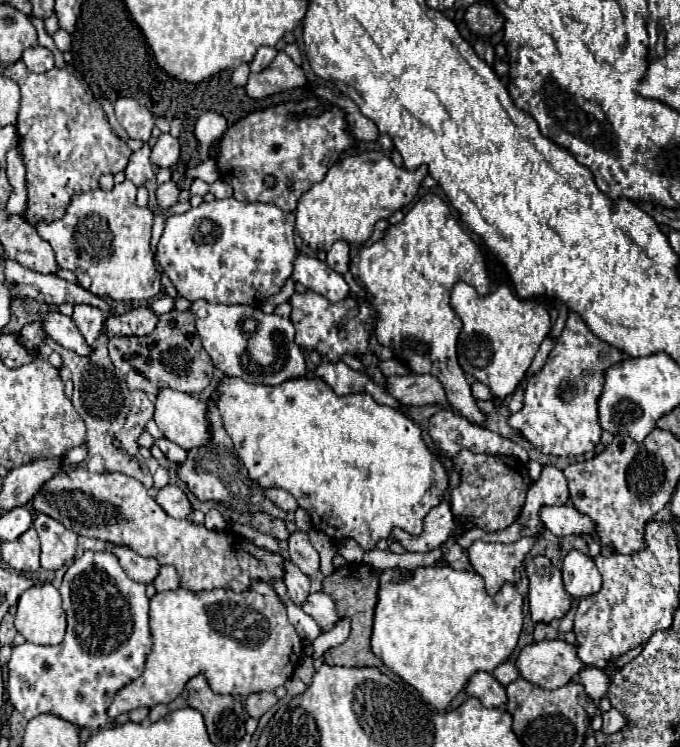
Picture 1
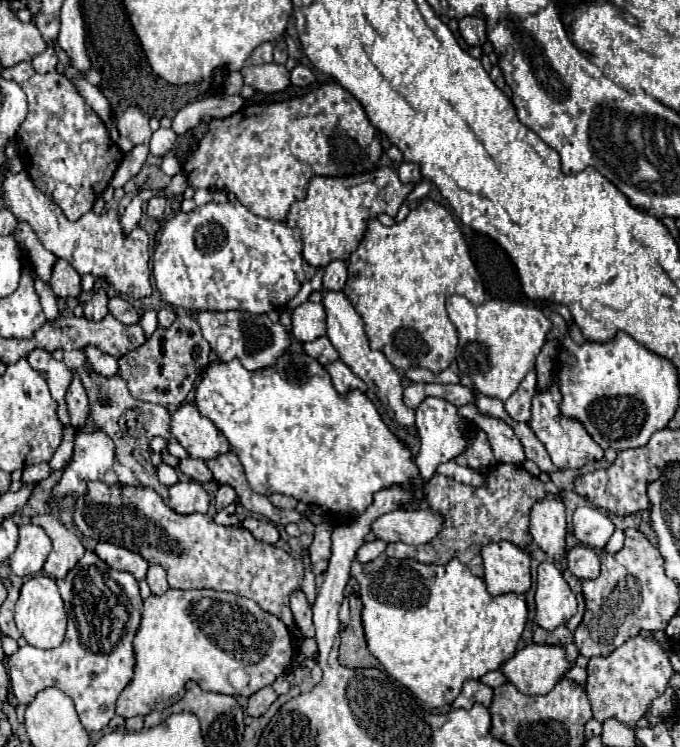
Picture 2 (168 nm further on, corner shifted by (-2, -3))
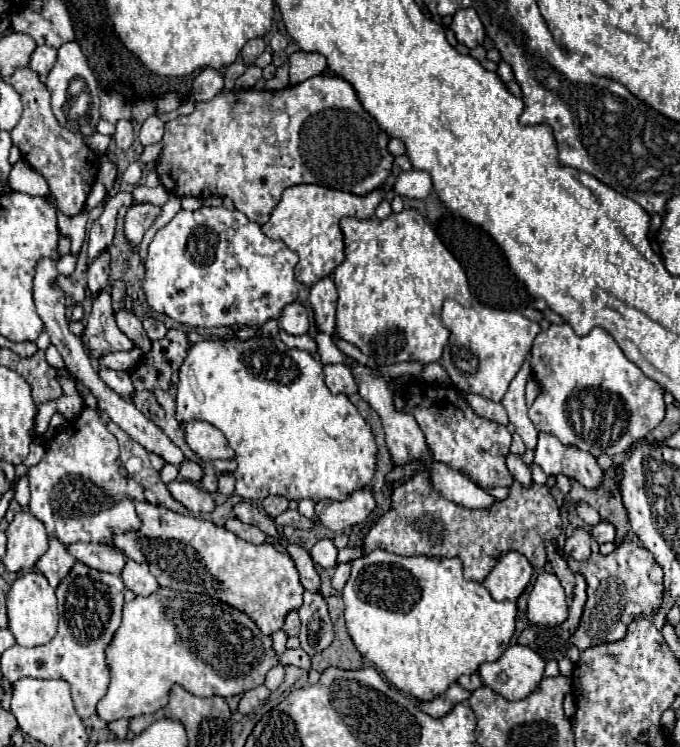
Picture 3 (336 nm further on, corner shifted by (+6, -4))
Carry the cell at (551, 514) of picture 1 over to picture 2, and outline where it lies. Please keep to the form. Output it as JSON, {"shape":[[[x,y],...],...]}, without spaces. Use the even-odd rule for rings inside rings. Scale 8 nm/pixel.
{"shape":[[[588,506],[576,508],[574,512],[574,536],[592,546],[592,548],[604,548],[610,536],[614,534],[614,524],[608,516],[600,514],[598,510],[592,510]]]}

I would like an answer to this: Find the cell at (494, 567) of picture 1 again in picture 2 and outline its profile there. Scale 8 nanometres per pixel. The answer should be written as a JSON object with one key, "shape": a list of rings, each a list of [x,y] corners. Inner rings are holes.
{"shape":[[[496,542],[496,544],[488,544],[482,548],[482,558],[484,558],[484,582],[488,586],[488,592],[492,596],[498,594],[524,594],[530,590],[530,554],[516,548],[516,544],[512,542]]]}

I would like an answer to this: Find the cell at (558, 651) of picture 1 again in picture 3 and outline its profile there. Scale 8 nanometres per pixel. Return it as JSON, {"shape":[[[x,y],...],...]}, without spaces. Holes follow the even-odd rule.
{"shape":[[[514,645],[494,663],[482,663],[478,673],[486,687],[494,689],[510,701],[518,701],[532,693],[544,677],[546,661],[530,647]]]}

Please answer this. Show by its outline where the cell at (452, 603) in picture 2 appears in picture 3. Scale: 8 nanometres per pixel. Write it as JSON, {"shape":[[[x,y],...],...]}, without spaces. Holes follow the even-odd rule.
{"shape":[[[376,549],[372,553],[366,553],[364,557],[356,559],[352,563],[352,575],[342,591],[342,599],[344,599],[344,617],[346,617],[346,627],[348,627],[348,633],[356,645],[356,649],[360,651],[362,657],[366,657],[368,661],[372,661],[382,673],[384,677],[394,685],[398,687],[400,691],[406,691],[408,695],[420,699],[420,701],[432,701],[434,697],[438,697],[440,693],[444,693],[444,689],[448,689],[448,685],[456,683],[460,675],[470,675],[470,673],[476,673],[478,667],[486,661],[498,661],[502,657],[502,653],[508,649],[510,645],[510,637],[514,633],[514,625],[516,625],[516,603],[514,601],[494,601],[490,597],[490,593],[484,589],[482,583],[476,583],[476,581],[468,581],[464,579],[462,575],[462,563],[454,557],[454,559],[448,559],[448,557],[442,557],[442,559],[434,559],[434,557],[402,557],[402,555],[396,555],[396,553],[388,553],[388,551],[382,551],[382,549]]]}

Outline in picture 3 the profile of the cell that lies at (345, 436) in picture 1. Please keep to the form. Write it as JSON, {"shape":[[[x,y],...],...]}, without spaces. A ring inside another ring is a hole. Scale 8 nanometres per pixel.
{"shape":[[[258,335],[256,339],[238,343],[236,339],[226,339],[224,341],[200,341],[194,343],[188,351],[188,357],[184,359],[180,367],[180,381],[178,381],[178,397],[176,397],[176,419],[182,423],[188,421],[208,421],[216,429],[224,433],[228,439],[228,445],[234,449],[236,457],[234,461],[238,463],[234,477],[236,477],[236,489],[234,493],[242,497],[244,501],[262,501],[268,495],[282,495],[288,501],[290,499],[312,499],[312,501],[322,501],[322,499],[332,499],[332,501],[342,501],[348,497],[348,493],[354,493],[356,489],[364,489],[370,485],[374,473],[376,473],[376,463],[378,463],[378,447],[374,441],[374,435],[370,431],[370,425],[364,421],[364,417],[358,413],[358,409],[350,403],[346,395],[332,395],[328,387],[324,385],[324,373],[322,373],[322,363],[316,361],[310,353],[300,351],[300,349],[288,349],[278,337],[266,337]]]}

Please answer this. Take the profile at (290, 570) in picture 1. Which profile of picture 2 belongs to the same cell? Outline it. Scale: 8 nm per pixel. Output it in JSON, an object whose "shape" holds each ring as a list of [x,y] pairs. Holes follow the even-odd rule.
{"shape":[[[296,590],[290,596],[290,606],[294,614],[294,624],[302,632],[304,638],[314,638],[314,624],[312,624],[312,608],[308,606],[308,600],[302,590]]]}

